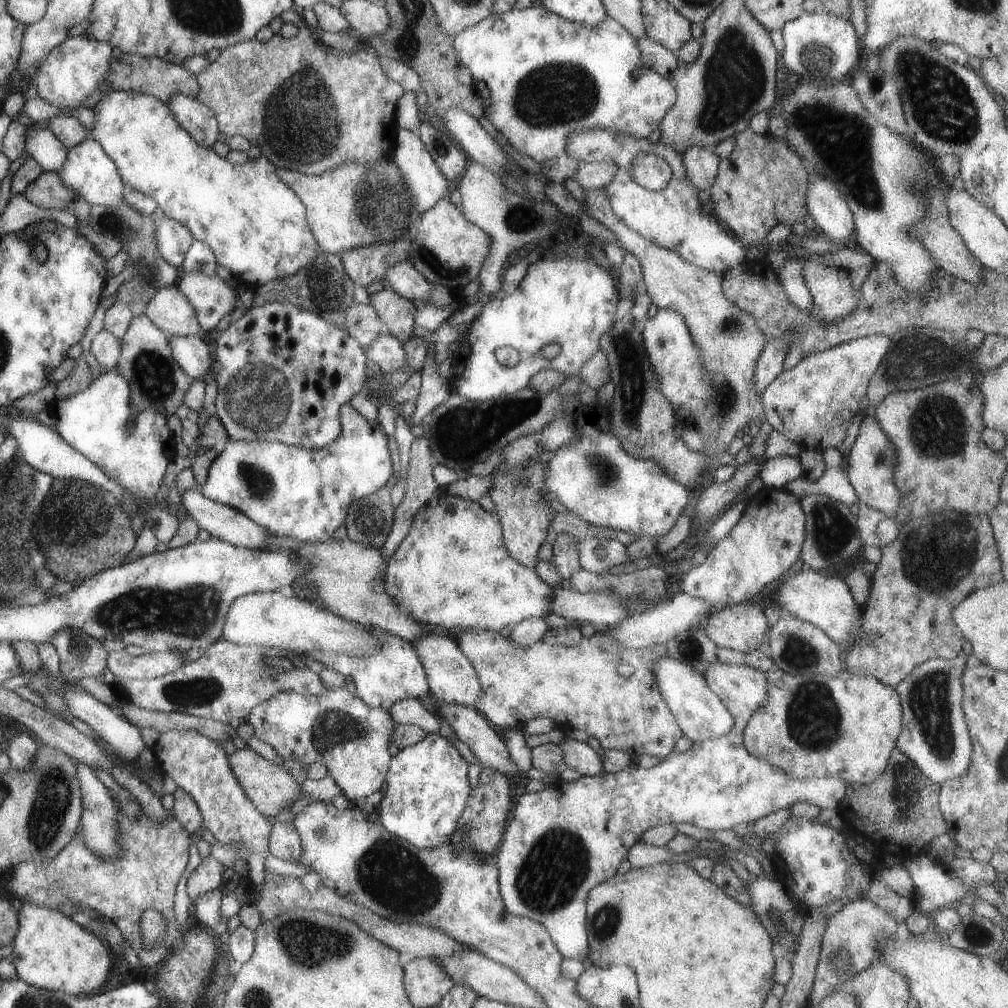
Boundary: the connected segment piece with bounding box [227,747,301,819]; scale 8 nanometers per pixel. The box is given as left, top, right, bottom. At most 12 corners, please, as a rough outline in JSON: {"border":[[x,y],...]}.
{"border":[[247,747],[227,756],[260,814],[275,819],[300,798],[301,784]]}

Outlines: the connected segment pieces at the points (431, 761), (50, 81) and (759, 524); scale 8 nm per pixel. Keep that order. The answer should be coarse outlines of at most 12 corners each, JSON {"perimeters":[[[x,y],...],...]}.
{"perimeters":[[[440,733],[392,757],[382,826],[450,844],[470,758]],[[73,36],[50,50],[32,84],[62,110],[110,70],[112,46]],[[760,485],[679,578],[710,613],[759,602],[799,560],[806,520]]]}

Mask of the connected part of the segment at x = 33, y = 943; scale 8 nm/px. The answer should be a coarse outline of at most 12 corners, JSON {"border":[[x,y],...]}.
{"border":[[24,902],[16,977],[76,996],[104,984],[111,949],[62,911]]}

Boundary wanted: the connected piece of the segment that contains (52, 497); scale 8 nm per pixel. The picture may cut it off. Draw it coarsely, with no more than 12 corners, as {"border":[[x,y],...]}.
{"border":[[53,480],[33,535],[58,581],[122,564],[132,514],[102,487]]}

